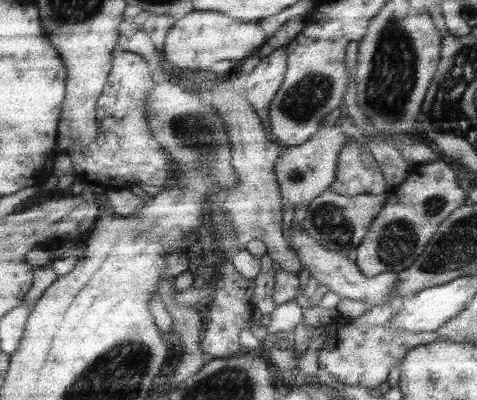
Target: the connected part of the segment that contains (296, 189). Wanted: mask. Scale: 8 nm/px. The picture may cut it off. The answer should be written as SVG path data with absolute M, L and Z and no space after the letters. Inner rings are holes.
M340 121L334 123L332 129L318 129L306 143L298 147L284 147L282 159L276 163L278 183L282 187L284 199L288 199L294 207L300 203L308 203L322 195L336 179L336 165L338 165L338 151L344 147L346 135L342 133Z

